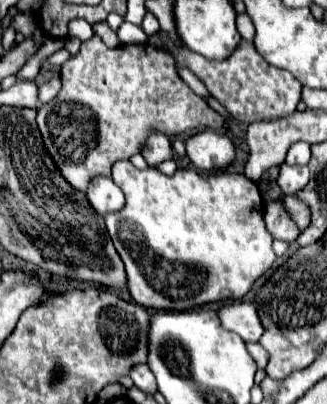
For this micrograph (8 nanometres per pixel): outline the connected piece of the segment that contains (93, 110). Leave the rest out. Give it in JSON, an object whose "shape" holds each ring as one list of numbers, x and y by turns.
{"shape":[[98,34,82,42,82,48,72,56,60,70,62,90,60,94,38,108,38,128,44,138,48,154,54,158,56,168,64,180,78,192,86,192,88,182,96,174,110,174,110,168,118,160,130,160,146,144,146,136,160,132,168,138,190,132,194,128,220,130,224,118,212,110,192,88,178,76,174,56,152,44,126,44,118,48,108,48]]}

